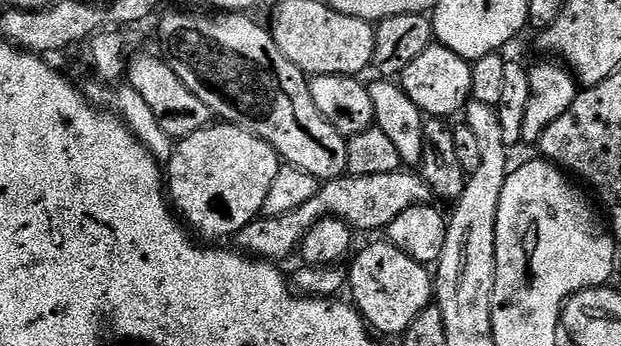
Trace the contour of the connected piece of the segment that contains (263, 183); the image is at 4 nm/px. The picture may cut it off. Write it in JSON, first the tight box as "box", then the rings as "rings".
{"box":[166,123,281,239],"rings":[[[213,123],[175,142],[173,155],[166,163],[166,193],[173,210],[187,222],[193,234],[201,238],[232,239],[238,231],[242,231],[242,227],[261,216],[266,195],[274,184],[274,175],[278,175],[281,164],[274,147],[249,129],[231,123]]]}

